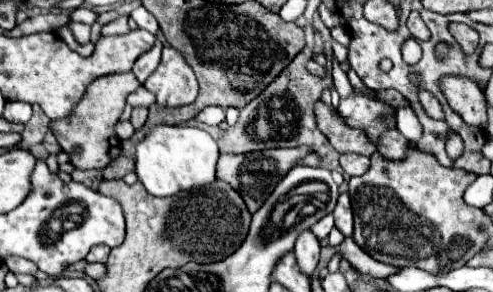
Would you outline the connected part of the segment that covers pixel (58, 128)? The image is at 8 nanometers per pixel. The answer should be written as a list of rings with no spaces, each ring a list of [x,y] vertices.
[[[115,73],[107,77],[99,77],[93,81],[77,105],[73,117],[67,121],[53,121],[51,129],[61,145],[61,149],[69,155],[69,161],[75,169],[101,169],[113,161],[111,157],[111,137],[113,137],[113,125],[117,125],[123,109],[125,99],[129,93],[137,91],[141,83],[133,73]]]

